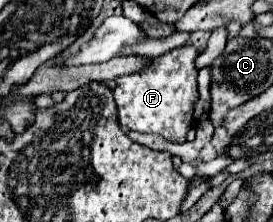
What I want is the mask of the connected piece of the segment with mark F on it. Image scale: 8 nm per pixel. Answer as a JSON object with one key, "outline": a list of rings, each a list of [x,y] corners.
{"outline":[[[185,45],[157,57],[155,63],[145,67],[141,73],[119,77],[119,85],[113,89],[119,107],[119,123],[129,127],[131,131],[153,133],[171,143],[185,143],[189,129],[195,127],[193,113],[195,103],[199,101],[195,67],[197,55],[199,53],[193,45]]]}

